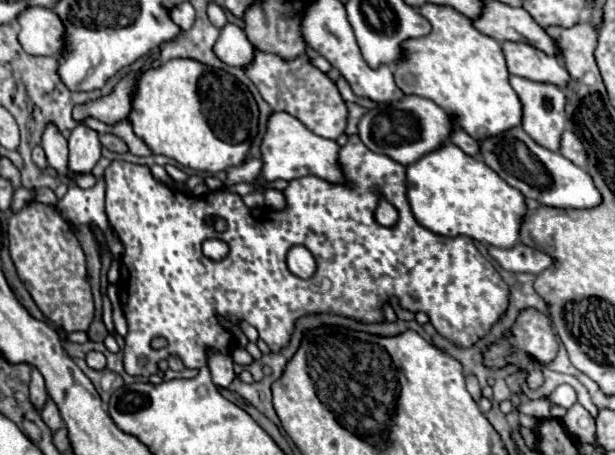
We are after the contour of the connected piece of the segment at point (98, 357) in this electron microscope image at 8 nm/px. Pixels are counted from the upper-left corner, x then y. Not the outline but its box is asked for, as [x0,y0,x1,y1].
[85,350,105,370]

